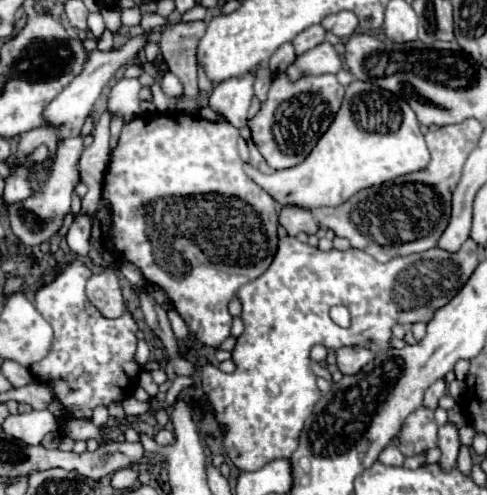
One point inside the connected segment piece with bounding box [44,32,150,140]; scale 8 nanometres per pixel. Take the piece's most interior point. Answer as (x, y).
(67, 112)

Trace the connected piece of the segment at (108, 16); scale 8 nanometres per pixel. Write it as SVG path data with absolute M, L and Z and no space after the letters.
M103 9L102 15L104 17L104 22L106 22L106 28L108 30L120 30L121 23L121 13L122 9Z

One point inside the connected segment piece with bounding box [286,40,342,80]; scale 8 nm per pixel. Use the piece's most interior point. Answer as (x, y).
(323, 59)

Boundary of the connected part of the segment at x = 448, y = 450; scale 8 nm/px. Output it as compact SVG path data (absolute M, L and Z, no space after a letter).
M446 424L440 428L438 432L438 448L442 452L440 456L440 466L444 466L444 470L452 470L452 466L456 466L456 456L460 450L460 440L458 440L458 428L454 424Z

